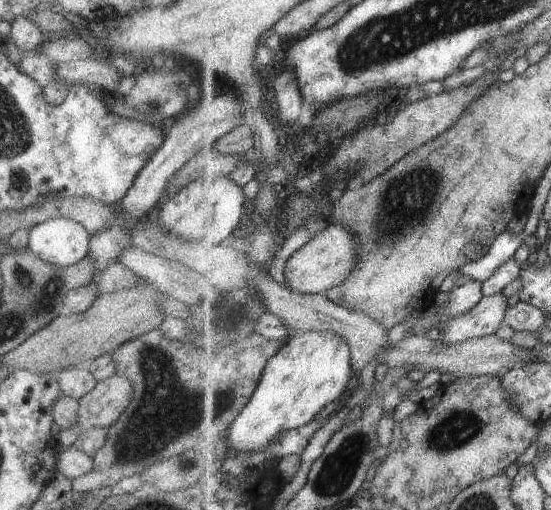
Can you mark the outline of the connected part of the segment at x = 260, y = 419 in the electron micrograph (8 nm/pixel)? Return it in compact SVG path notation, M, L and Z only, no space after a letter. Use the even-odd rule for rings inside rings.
M331 331L296 333L272 357L263 377L241 415L227 431L231 453L255 453L267 449L281 433L307 425L329 403L345 393L353 370L352 351L343 335Z

